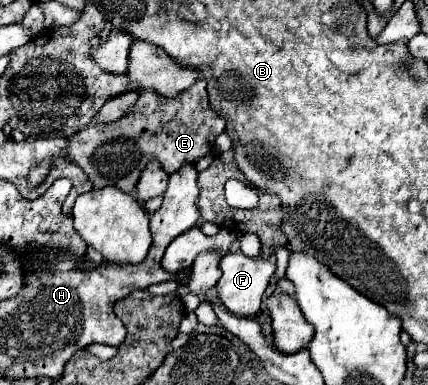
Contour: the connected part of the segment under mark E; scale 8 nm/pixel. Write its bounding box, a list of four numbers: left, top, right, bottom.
[66,78,226,192]

